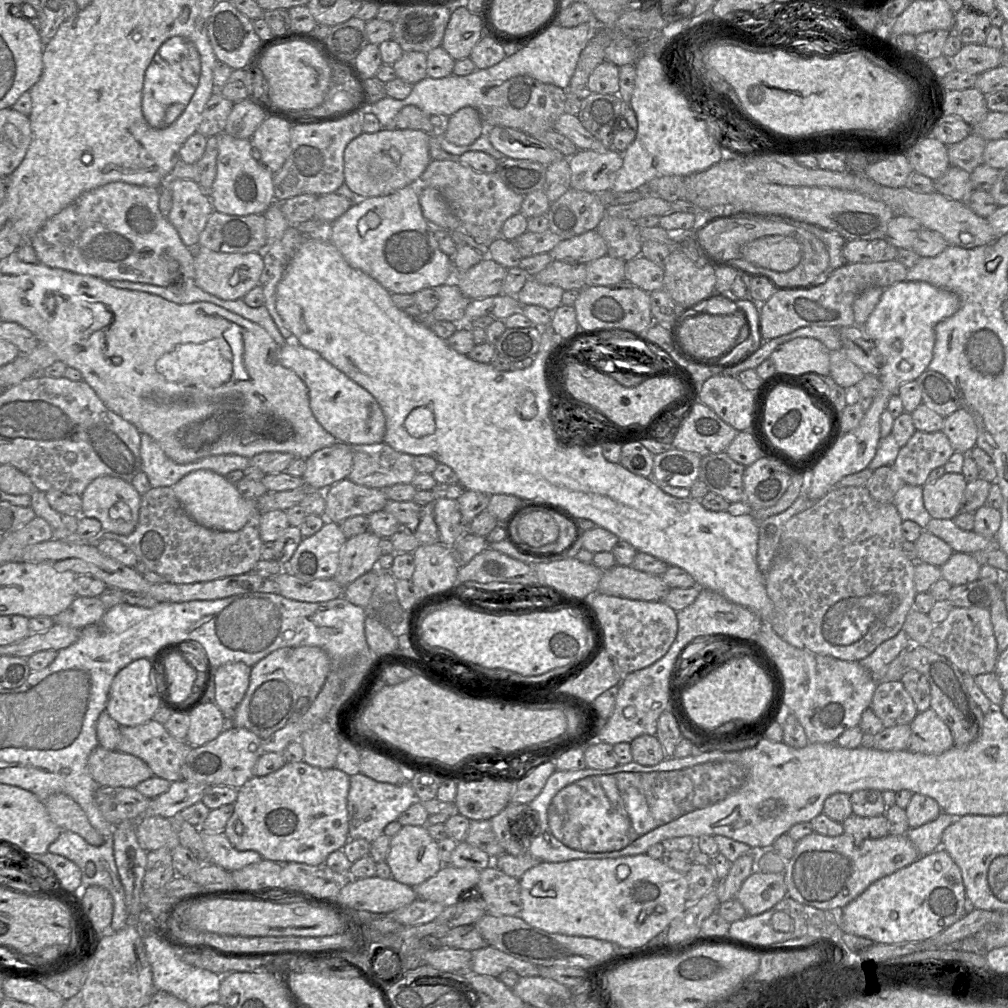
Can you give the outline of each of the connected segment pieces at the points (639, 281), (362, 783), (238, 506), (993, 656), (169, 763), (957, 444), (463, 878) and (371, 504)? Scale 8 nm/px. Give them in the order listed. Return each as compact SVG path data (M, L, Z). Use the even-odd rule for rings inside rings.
M642 255L625 263L625 280L646 292L663 289L664 267Z
M362 773L350 776L350 789L347 797L349 839L363 838L372 843L384 828L406 811L417 800L410 782L394 785L376 781Z
M196 470L184 476L172 486L178 500L187 514L198 524L218 531L239 531L249 519L259 511L257 501L246 499L238 492L236 485L229 482L225 476L211 470Z
M954 607L943 622L935 624L926 645L935 653L950 660L962 673L976 676L994 672L998 651L990 609Z
M154 720L137 726L120 726L117 751L140 758L151 768L154 776L169 782L182 780L181 768L192 748L186 740L171 736L163 724Z
M962 408L944 418L942 432L955 452L969 454L976 447L977 426L972 416Z
M449 864L443 865L434 876L412 887L417 898L446 906L471 897L465 897L465 894L475 889L479 877L480 871L476 868L457 868Z
M344 479L326 491L325 519L340 524L353 516L369 516L385 509L388 498L383 490L368 488Z

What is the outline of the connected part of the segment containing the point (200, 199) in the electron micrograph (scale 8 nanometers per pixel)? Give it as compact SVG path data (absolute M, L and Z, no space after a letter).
M169 177L163 187L167 187L172 194L168 221L174 226L182 242L188 248L195 249L200 234L214 211L208 193L193 180L172 177Z

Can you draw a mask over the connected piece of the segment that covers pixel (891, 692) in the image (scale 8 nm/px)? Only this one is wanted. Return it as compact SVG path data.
M901 681L879 682L870 708L885 728L910 724L918 714L911 695Z

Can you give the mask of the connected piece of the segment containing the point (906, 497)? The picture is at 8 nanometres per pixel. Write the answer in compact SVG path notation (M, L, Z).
M904 485L895 494L892 503L902 520L911 520L926 529L932 519L924 506L923 486Z

